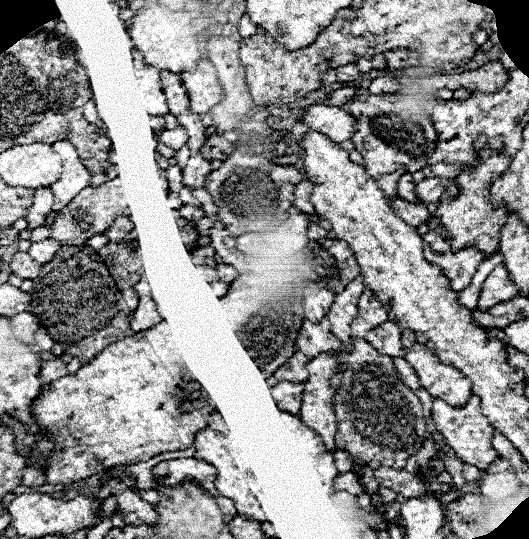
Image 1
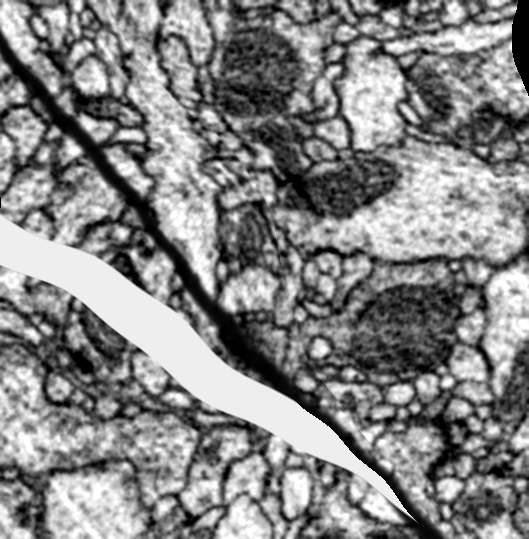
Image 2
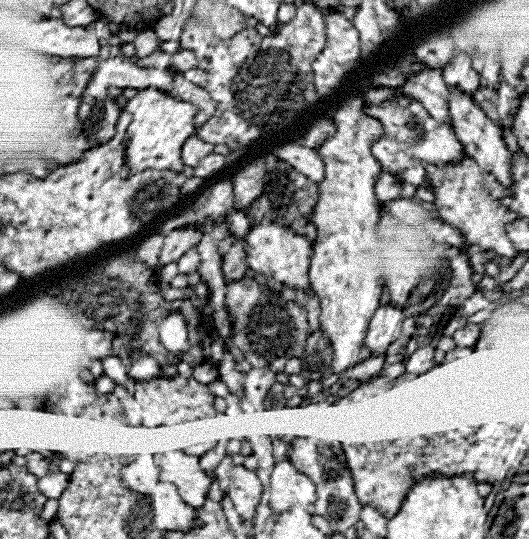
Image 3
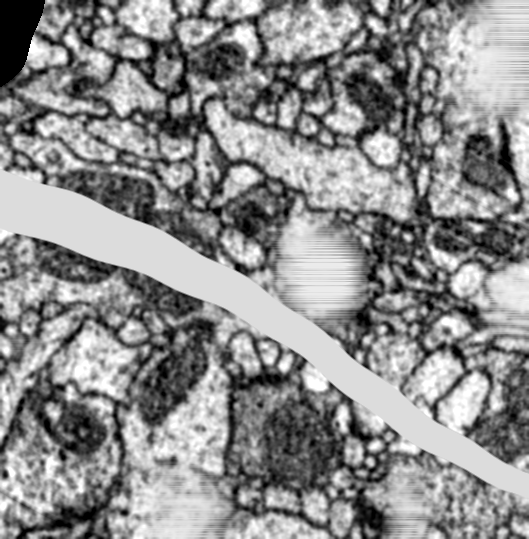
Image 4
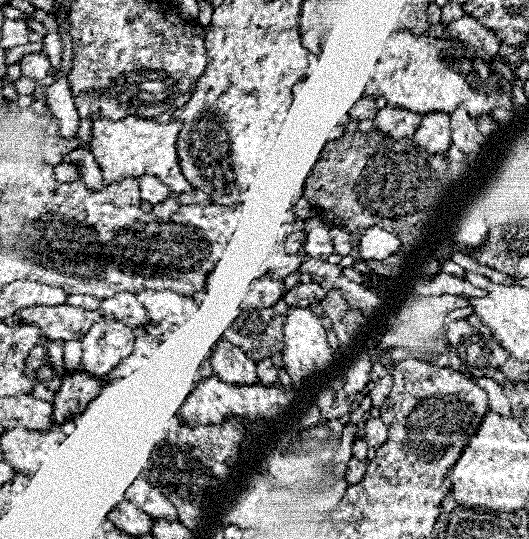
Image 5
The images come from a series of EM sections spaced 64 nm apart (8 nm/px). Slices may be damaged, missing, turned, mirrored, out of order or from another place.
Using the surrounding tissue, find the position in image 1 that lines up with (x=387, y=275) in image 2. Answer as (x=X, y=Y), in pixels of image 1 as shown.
(x=120, y=327)

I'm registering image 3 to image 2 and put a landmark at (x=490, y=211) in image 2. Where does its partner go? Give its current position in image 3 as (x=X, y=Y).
(x=45, y=228)

